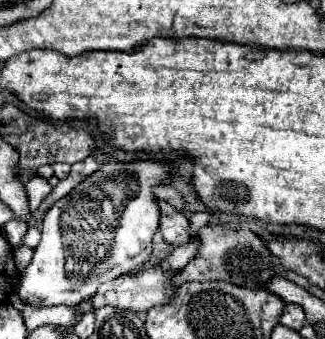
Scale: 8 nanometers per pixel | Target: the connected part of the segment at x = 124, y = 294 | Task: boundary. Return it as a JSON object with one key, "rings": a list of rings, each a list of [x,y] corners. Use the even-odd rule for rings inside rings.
{"rings":[[[153,265],[141,273],[129,273],[129,275],[123,275],[119,279],[113,279],[113,281],[107,281],[103,285],[99,285],[97,293],[87,299],[87,301],[81,301],[77,305],[73,305],[73,309],[77,311],[77,321],[81,319],[81,313],[85,311],[91,311],[91,309],[97,309],[97,305],[113,305],[113,307],[119,307],[119,309],[129,309],[129,311],[135,311],[135,313],[141,313],[141,311],[147,311],[155,305],[165,305],[167,301],[171,301],[173,293],[177,287],[169,287],[169,279],[173,277],[175,273],[165,273],[159,269],[159,265]]]}

